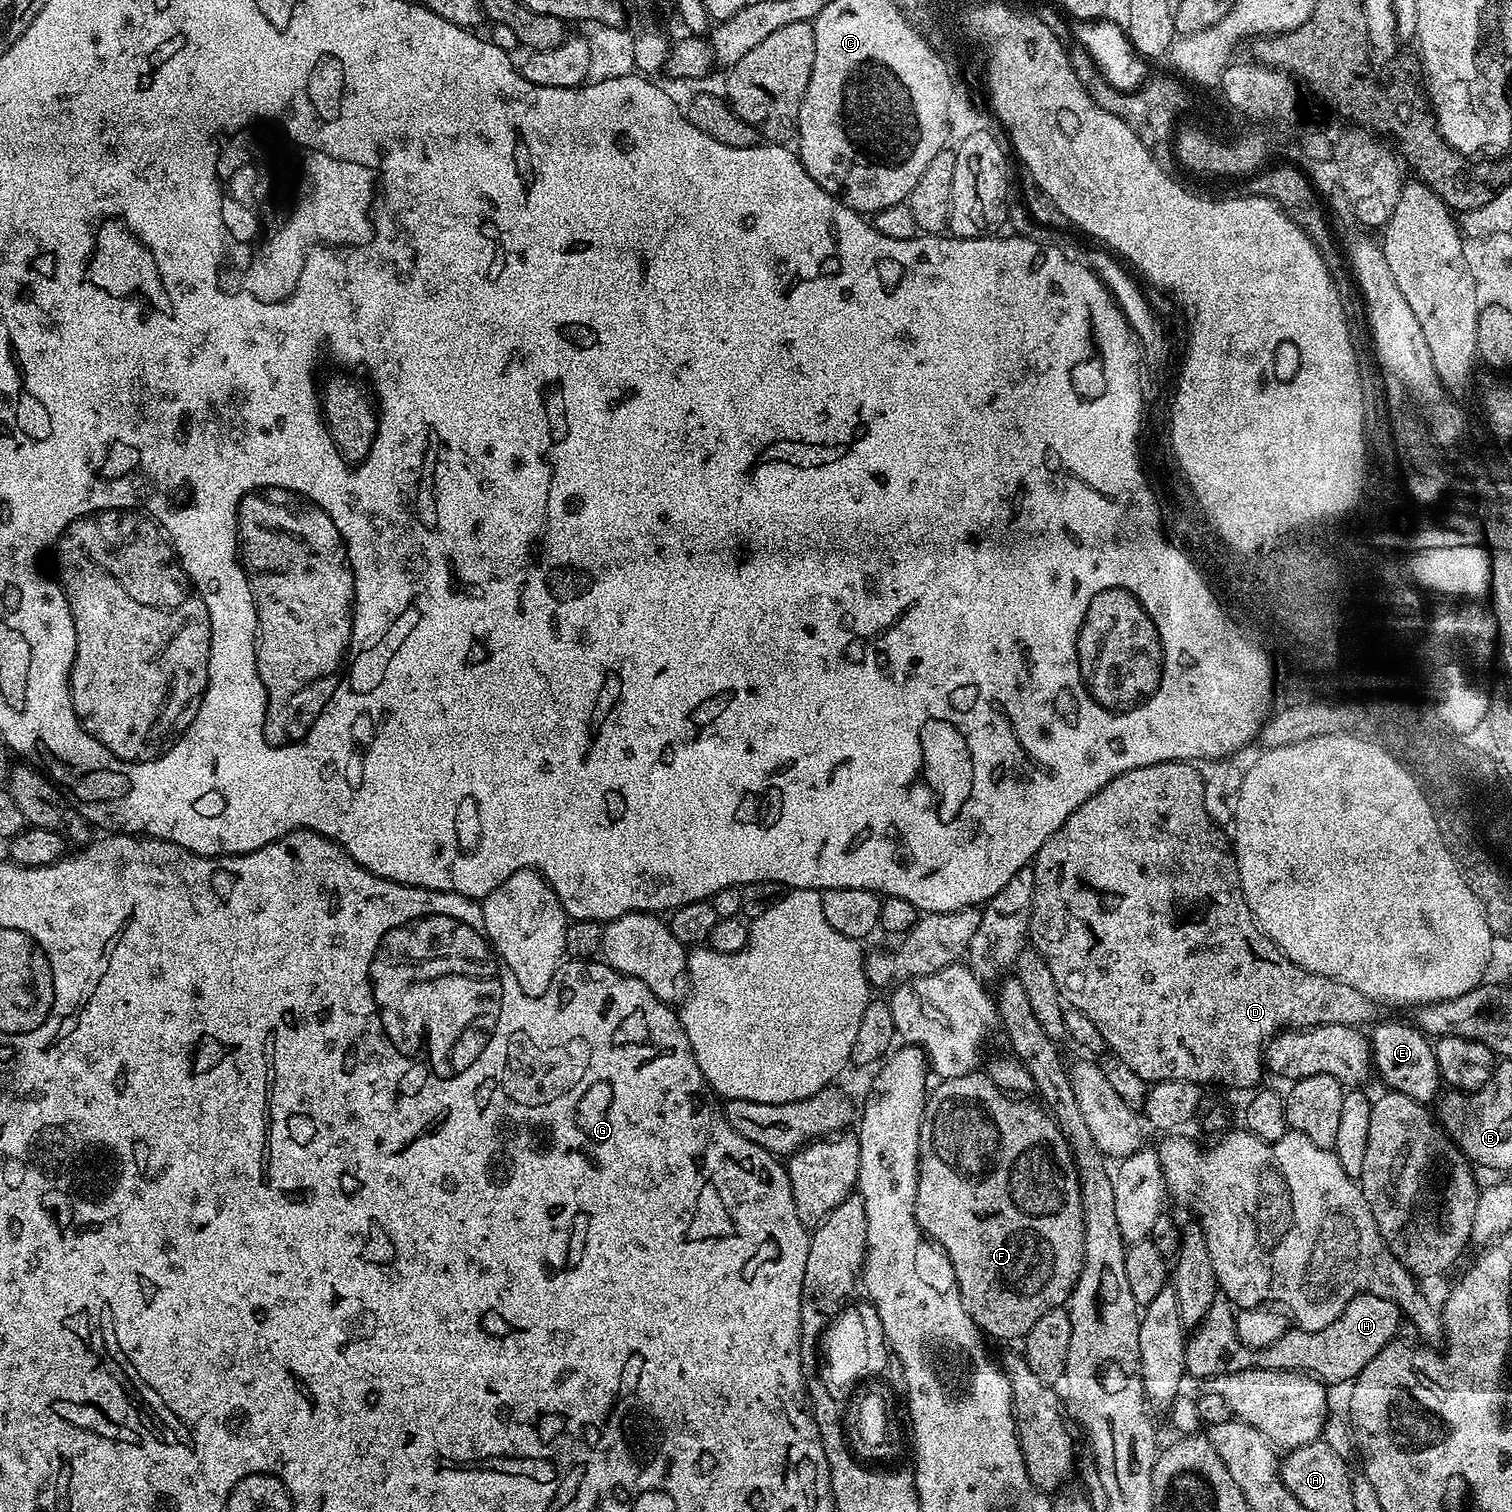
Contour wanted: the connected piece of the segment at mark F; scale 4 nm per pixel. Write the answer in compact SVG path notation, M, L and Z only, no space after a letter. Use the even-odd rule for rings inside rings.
M979 1071L968 1072L964 1076L959 1076L954 1081L956 1092L936 1092L933 1091L930 1096L930 1103L924 1112L924 1125L920 1131L920 1173L918 1174L918 1194L916 1195L916 1220L920 1224L920 1230L925 1236L931 1238L942 1249L945 1256L952 1263L952 1269L956 1275L956 1289L960 1292L962 1298L962 1306L966 1310L966 1314L970 1314L970 1318L980 1327L980 1331L985 1337L996 1340L1016 1340L1027 1336L1028 1332L1034 1326L1034 1322L1038 1322L1038 1318L1042 1318L1042 1314L1046 1314L1046 1310L1054 1310L1061 1306L1067 1305L1068 1298L1071 1296L1074 1286L1080 1277L1080 1271L1084 1265L1084 1211L1082 1210L1082 1198L1080 1197L1080 1175L1076 1172L1076 1162L1072 1158L1072 1149L1068 1146L1068 1140L1060 1133L1060 1127L1051 1115L1039 1103L1027 1104L1027 1099L1017 1098L1015 1095L1009 1094L1004 1089L988 1077L987 1074L981 1074Z

